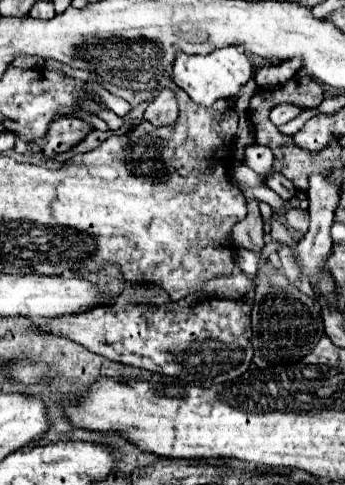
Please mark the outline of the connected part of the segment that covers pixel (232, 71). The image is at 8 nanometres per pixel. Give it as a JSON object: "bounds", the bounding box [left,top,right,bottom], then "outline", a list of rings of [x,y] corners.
{"bounds":[171,47,253,105],"outline":[[[225,47],[217,49],[209,55],[185,55],[179,53],[173,63],[171,79],[173,83],[183,89],[195,103],[199,105],[211,105],[217,99],[237,99],[241,93],[241,87],[253,77],[253,63],[251,59],[239,51],[237,47]]]}

